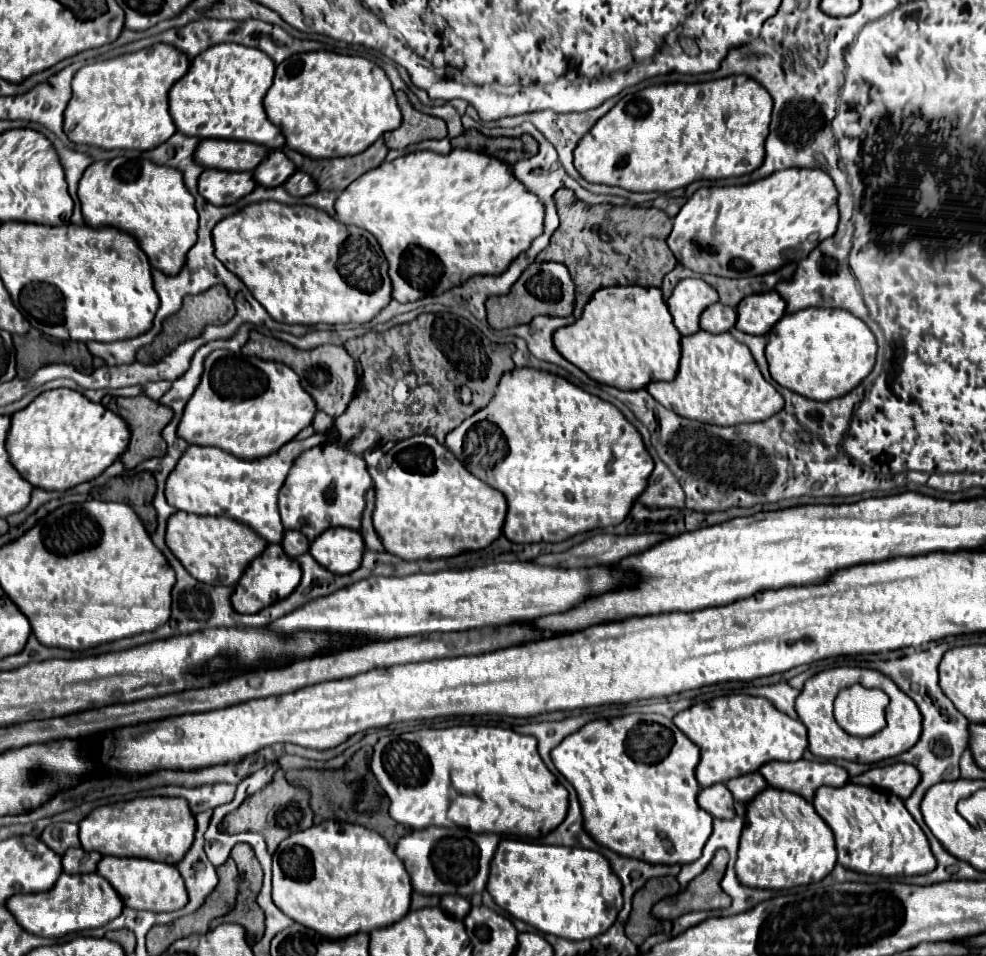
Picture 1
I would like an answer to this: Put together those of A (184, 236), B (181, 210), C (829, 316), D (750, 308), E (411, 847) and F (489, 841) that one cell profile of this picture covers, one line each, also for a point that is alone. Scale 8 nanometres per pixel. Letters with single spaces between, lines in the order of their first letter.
A B
C
D
E F

